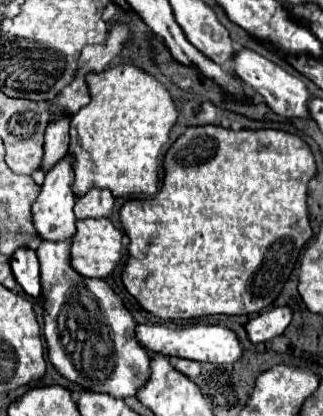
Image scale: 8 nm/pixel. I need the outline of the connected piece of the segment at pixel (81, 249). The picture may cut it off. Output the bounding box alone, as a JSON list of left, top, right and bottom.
[72,218,122,278]

